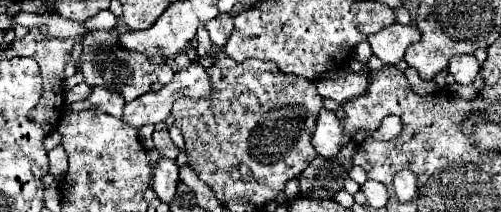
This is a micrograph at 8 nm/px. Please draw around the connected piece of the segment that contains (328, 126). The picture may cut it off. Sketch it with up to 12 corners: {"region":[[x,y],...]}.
{"region":[[318,112],[314,150],[324,158],[340,152],[344,130],[334,112]]}

